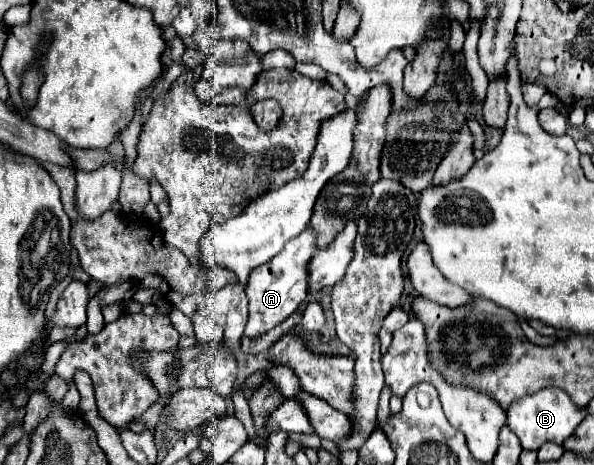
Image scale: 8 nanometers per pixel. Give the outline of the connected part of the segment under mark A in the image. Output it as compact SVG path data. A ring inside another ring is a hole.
M306 227L298 237L294 237L292 241L288 241L282 249L282 253L278 253L278 257L274 257L272 261L268 261L266 265L260 265L258 269L254 269L254 273L250 275L248 287L246 287L246 295L250 299L250 319L248 325L244 329L244 337L248 339L256 339L264 333L268 333L270 329L282 325L306 299L306 289L308 289L308 273L306 273L306 265L310 261L310 257L314 255L314 251L318 251L316 247L316 233L312 227Z

